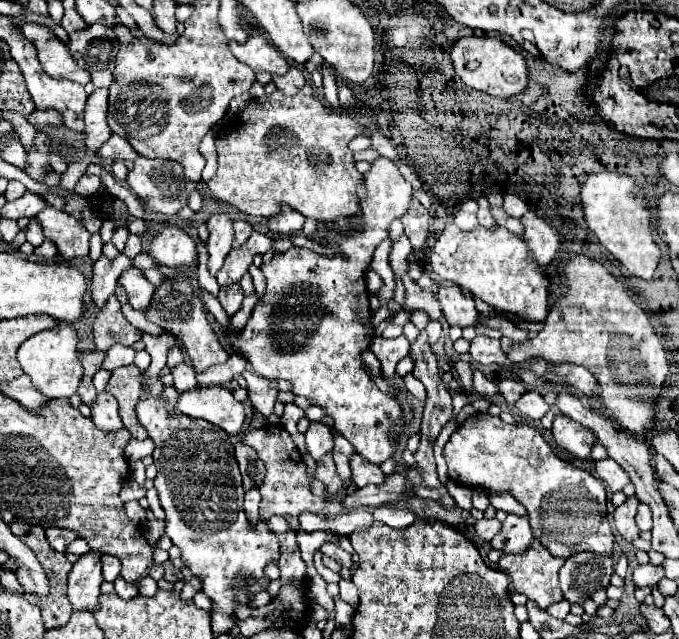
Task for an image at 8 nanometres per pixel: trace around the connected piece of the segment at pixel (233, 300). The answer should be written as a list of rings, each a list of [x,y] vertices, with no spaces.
[[[235,282],[233,286],[223,286],[223,288],[219,290],[219,296],[217,296],[217,298],[219,298],[221,306],[225,308],[225,312],[227,312],[229,316],[233,316],[233,314],[241,308],[245,294],[243,294],[241,286]]]

